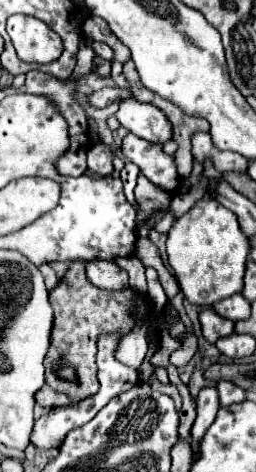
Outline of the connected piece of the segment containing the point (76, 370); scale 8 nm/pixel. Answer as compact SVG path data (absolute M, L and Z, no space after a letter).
M74 262L64 278L64 282L60 282L52 292L50 292L50 304L54 308L54 334L52 334L52 344L50 350L44 358L44 366L46 366L46 384L38 390L36 394L36 402L40 406L46 408L54 408L54 406L66 406L70 402L80 402L92 394L98 392L98 378L96 378L96 340L102 334L114 334L118 332L120 336L126 336L134 326L136 326L136 318L148 318L152 312L152 302L148 306L146 294L134 292L132 288L122 288L122 290L100 290L96 288L88 278L86 278L86 270L82 262Z

